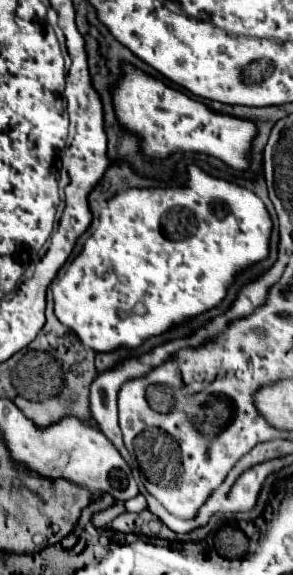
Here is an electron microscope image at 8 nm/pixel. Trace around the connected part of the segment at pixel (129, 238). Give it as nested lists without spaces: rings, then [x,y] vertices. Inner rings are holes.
[[[190,166],[188,168],[188,186],[186,188],[156,188],[156,190],[138,190],[138,188],[130,188],[126,192],[116,194],[112,200],[108,200],[106,208],[102,208],[100,214],[100,224],[96,228],[96,232],[84,242],[84,250],[80,252],[78,258],[74,258],[74,262],[67,266],[65,270],[62,268],[58,272],[56,278],[52,281],[49,288],[54,297],[54,312],[58,316],[58,320],[62,324],[66,324],[70,330],[74,330],[82,344],[92,348],[94,352],[110,352],[112,346],[128,346],[128,348],[136,348],[140,346],[146,338],[156,336],[166,332],[170,326],[180,324],[182,320],[202,314],[206,310],[210,310],[212,306],[220,304],[222,298],[226,296],[228,284],[232,282],[232,278],[236,276],[236,272],[246,270],[250,264],[264,260],[268,256],[268,238],[270,238],[270,230],[272,230],[272,220],[262,204],[262,200],[246,188],[228,184],[224,180],[216,180],[212,176],[208,176],[206,172],[202,172],[198,166]]]

